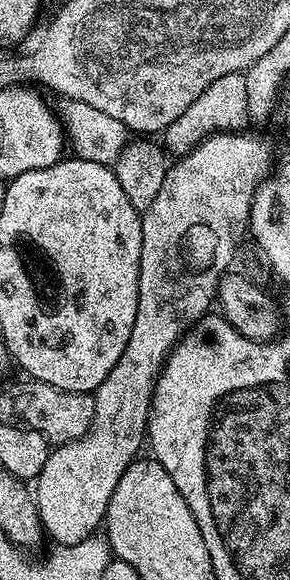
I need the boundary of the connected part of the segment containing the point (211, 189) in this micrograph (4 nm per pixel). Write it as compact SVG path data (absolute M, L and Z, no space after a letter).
M233 132L233 133L216 133L203 139L201 143L193 149L188 149L185 154L177 159L178 162L167 169L164 176L164 184L160 187L160 193L156 195L156 200L152 200L152 204L141 215L142 220L142 247L140 248L140 280L138 281L138 303L136 304L136 324L132 324L132 336L128 336L128 344L124 348L124 353L120 356L120 360L116 360L116 368L112 368L112 372L108 372L108 376L104 376L104 380L99 384L98 389L93 391L94 397L94 415L92 416L91 426L78 439L72 439L62 445L55 445L51 449L48 460L44 460L44 468L38 474L36 481L32 486L34 502L38 506L39 518L42 521L42 528L48 535L51 543L60 546L75 546L80 544L85 538L91 537L95 533L94 530L103 525L106 517L106 509L112 500L112 492L116 492L116 484L120 480L120 476L124 476L124 472L139 457L140 451L143 449L144 443L148 438L148 427L150 425L150 401L154 395L154 385L158 379L162 366L166 363L166 357L170 355L174 345L179 342L186 331L191 326L198 323L202 318L207 317L211 313L210 305L214 306L216 295L218 293L218 281L222 275L231 269L235 264L234 253L238 250L238 230L245 231L250 221L250 209L252 208L252 200L256 188L263 182L265 178L271 177L272 165L270 166L270 146L262 138L257 138L249 132Z

